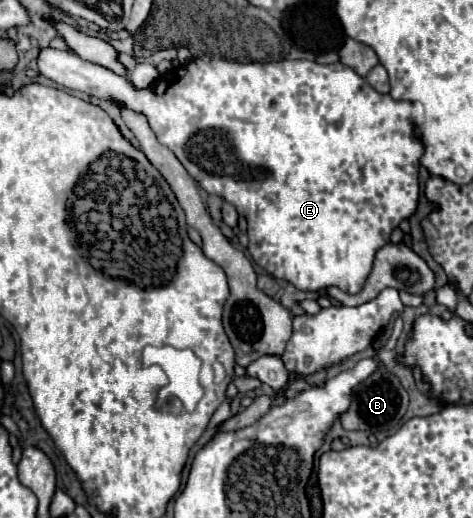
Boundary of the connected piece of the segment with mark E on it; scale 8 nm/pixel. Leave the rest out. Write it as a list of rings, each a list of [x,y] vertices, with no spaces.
[[[45,47],[45,49],[41,49],[39,51],[39,57],[37,57],[37,69],[39,69],[39,73],[43,75],[43,77],[47,77],[47,79],[51,79],[51,81],[55,81],[55,83],[59,83],[59,85],[65,85],[67,89],[77,89],[77,91],[85,91],[85,93],[89,93],[89,95],[95,95],[95,97],[99,97],[99,99],[107,99],[107,101],[111,101],[111,103],[115,103],[115,99],[117,101],[121,101],[125,107],[129,107],[129,109],[133,109],[133,111],[141,111],[143,115],[147,115],[147,119],[149,119],[149,125],[151,125],[151,129],[155,131],[155,135],[157,135],[157,139],[161,141],[161,143],[165,143],[175,155],[177,155],[177,159],[183,163],[183,167],[189,171],[189,175],[201,185],[201,189],[205,189],[209,195],[219,195],[221,199],[225,199],[227,203],[231,203],[235,209],[237,209],[237,213],[241,215],[241,217],[245,217],[247,219],[247,233],[249,233],[249,253],[251,253],[251,257],[253,257],[253,261],[259,265],[259,267],[263,267],[269,275],[273,275],[273,277],[277,277],[277,279],[283,279],[283,281],[289,281],[289,283],[293,283],[297,289],[301,289],[301,291],[325,291],[327,287],[339,287],[341,291],[345,291],[345,293],[351,293],[351,295],[355,295],[355,293],[359,293],[361,289],[363,289],[363,283],[367,281],[367,275],[371,273],[371,265],[373,265],[373,257],[375,257],[375,253],[383,247],[383,245],[387,245],[389,243],[389,237],[391,237],[391,233],[399,227],[399,223],[401,221],[405,221],[405,219],[409,219],[413,213],[415,213],[415,209],[417,209],[417,201],[419,201],[419,179],[417,179],[417,175],[419,175],[419,159],[421,159],[421,155],[423,155],[423,151],[425,151],[425,145],[423,145],[423,141],[421,141],[421,137],[417,137],[415,135],[415,129],[417,127],[421,127],[423,123],[425,123],[425,119],[423,119],[423,105],[417,101],[397,101],[397,99],[393,99],[391,95],[383,95],[383,93],[377,93],[363,77],[359,77],[351,67],[347,67],[347,65],[343,65],[343,63],[333,63],[333,65],[317,65],[317,63],[313,63],[313,61],[307,61],[307,59],[281,59],[281,61],[269,61],[269,63],[257,63],[257,61],[253,61],[253,63],[237,63],[237,61],[227,61],[227,59],[211,59],[211,61],[203,61],[203,59],[193,59],[193,61],[189,61],[187,65],[181,65],[181,67],[177,67],[177,69],[173,69],[173,71],[169,71],[165,77],[161,75],[161,79],[159,79],[159,83],[155,81],[151,87],[147,87],[147,89],[133,89],[131,87],[131,83],[129,83],[129,79],[127,77],[119,77],[119,75],[115,75],[113,71],[109,71],[109,69],[105,69],[105,67],[99,67],[99,65],[93,65],[93,63],[87,63],[87,61],[83,61],[79,55],[75,55],[75,53],[69,53],[69,51],[57,51],[57,49],[51,49],[51,47]]]

